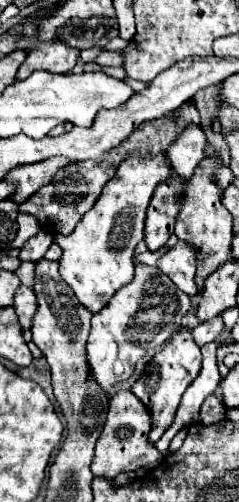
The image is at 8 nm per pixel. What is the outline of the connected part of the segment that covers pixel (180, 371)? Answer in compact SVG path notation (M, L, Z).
M180 329L172 337L172 341L166 343L166 347L150 359L150 363L146 365L142 377L134 383L132 393L146 405L146 409L150 411L150 417L152 417L150 443L156 445L156 441L172 425L174 415L176 415L176 409L178 409L180 399L182 399L182 393L190 387L190 383L200 373L200 363L202 363L200 347L190 339L190 331L188 329Z

